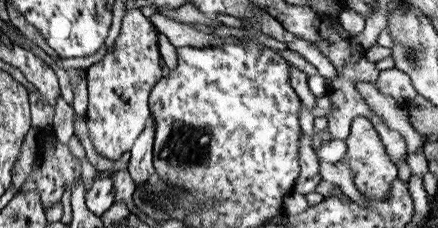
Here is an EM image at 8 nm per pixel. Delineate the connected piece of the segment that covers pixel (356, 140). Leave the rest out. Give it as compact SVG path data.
M358 117L354 121L354 127L350 127L350 137L346 139L346 143L348 143L348 153L342 157L342 161L350 163L350 167L354 171L356 191L368 199L386 199L388 185L398 177L398 167L386 153L382 141L380 141L378 133L374 131L374 127L370 125L370 121Z

